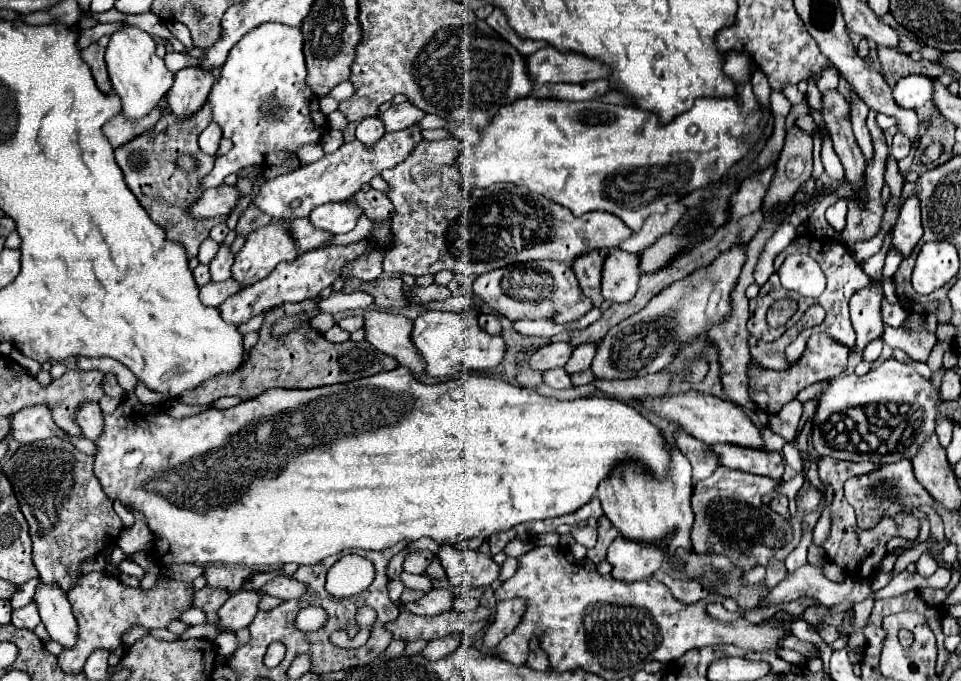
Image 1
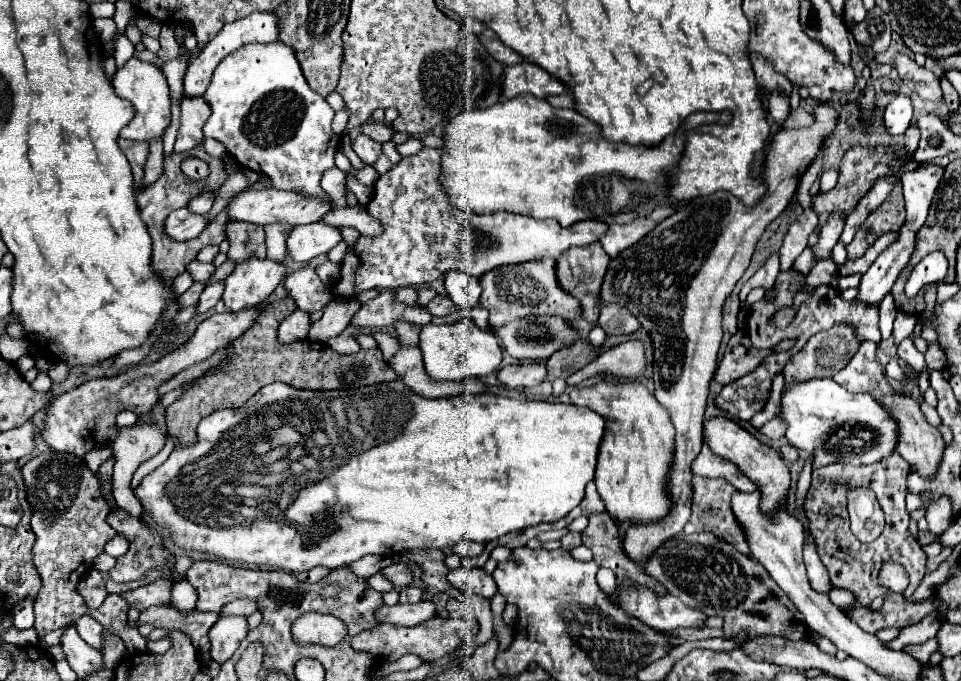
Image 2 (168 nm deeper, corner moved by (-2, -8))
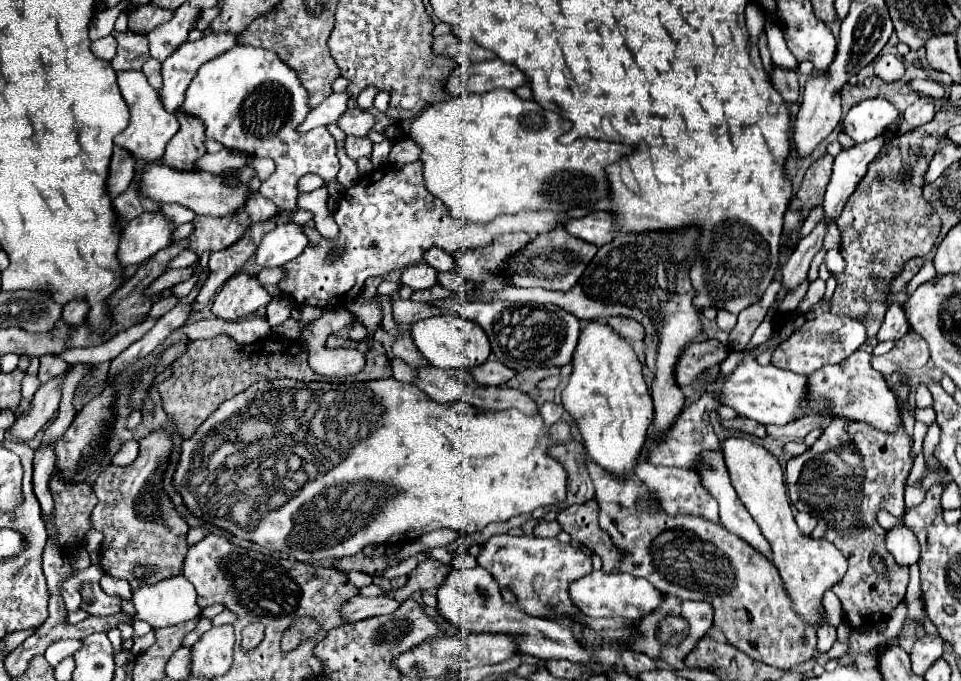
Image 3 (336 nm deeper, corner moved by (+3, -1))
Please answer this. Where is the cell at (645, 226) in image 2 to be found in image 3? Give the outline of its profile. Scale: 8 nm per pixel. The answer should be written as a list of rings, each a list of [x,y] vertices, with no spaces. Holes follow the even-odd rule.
[[[594,211],[580,219],[570,219],[564,223],[564,229],[570,235],[580,237],[582,241],[588,241],[596,247],[602,247],[604,243],[612,241],[612,237],[614,237],[614,221],[612,221],[610,213],[606,213],[606,211]]]

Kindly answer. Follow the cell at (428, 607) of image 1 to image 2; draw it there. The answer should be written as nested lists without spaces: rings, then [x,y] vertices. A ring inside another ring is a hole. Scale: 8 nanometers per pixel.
[[[417,602],[417,604],[395,604],[395,606],[381,606],[377,610],[379,622],[389,622],[395,626],[415,626],[435,616],[433,602]]]

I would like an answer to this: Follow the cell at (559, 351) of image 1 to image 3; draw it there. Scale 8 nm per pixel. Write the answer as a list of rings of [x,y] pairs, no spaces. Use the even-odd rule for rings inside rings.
[[[486,361],[474,369],[470,369],[470,375],[478,385],[504,385],[510,381],[516,373],[502,365],[500,361]]]

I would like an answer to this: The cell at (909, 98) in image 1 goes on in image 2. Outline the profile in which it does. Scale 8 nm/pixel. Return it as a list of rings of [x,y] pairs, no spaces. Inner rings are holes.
[[[897,94],[881,114],[883,126],[891,136],[905,134],[905,130],[911,124],[911,118],[913,118],[913,100],[903,94]]]

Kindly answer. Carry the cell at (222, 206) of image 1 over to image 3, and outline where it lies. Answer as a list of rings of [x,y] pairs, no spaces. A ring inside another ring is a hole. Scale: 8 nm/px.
[[[142,213],[126,223],[116,251],[120,267],[142,263],[156,251],[168,247],[172,231],[172,225],[168,225],[160,213]]]

